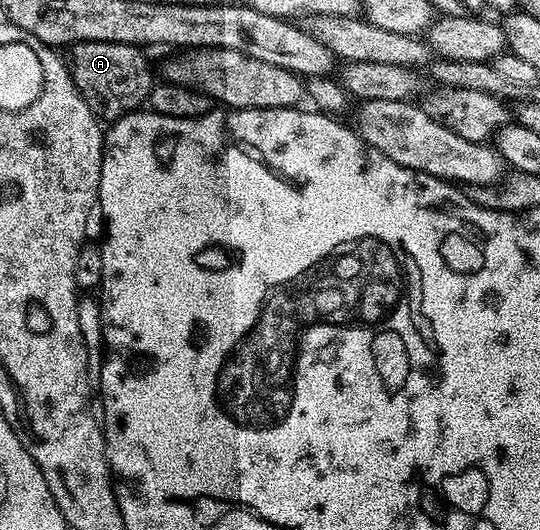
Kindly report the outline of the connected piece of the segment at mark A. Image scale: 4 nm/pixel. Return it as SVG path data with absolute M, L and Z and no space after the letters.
M82 42L71 45L70 71L72 81L96 117L104 122L115 122L128 112L143 109L148 104L154 77L148 60L135 44L118 42Z

